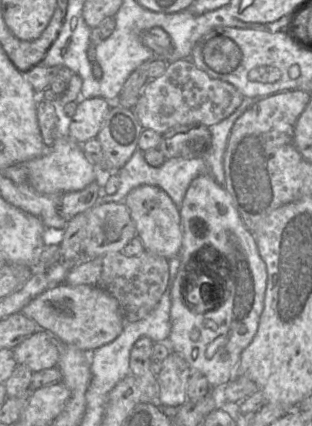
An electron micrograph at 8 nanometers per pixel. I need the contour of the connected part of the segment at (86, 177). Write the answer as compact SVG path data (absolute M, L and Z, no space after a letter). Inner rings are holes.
M74 74L68 82L66 91L55 102L52 102L58 117L55 140L52 146L48 147L42 156L20 163L25 164L32 187L42 194L64 194L66 192L80 191L96 181L100 176L95 166L86 157L82 148L83 144L79 144L70 136L71 117L68 117L64 110L68 102L75 101L80 95L82 82L82 78Z

